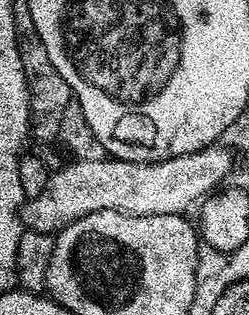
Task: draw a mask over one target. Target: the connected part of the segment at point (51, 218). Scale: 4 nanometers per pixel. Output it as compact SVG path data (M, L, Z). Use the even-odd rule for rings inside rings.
M211 146L192 154L158 160L155 164L113 158L96 162L74 160L67 168L55 171L40 194L23 203L22 223L31 232L57 234L72 222L100 210L116 210L133 216L176 216L192 207L194 200L196 204L211 195L223 183L221 180L230 172L230 156L231 149Z

